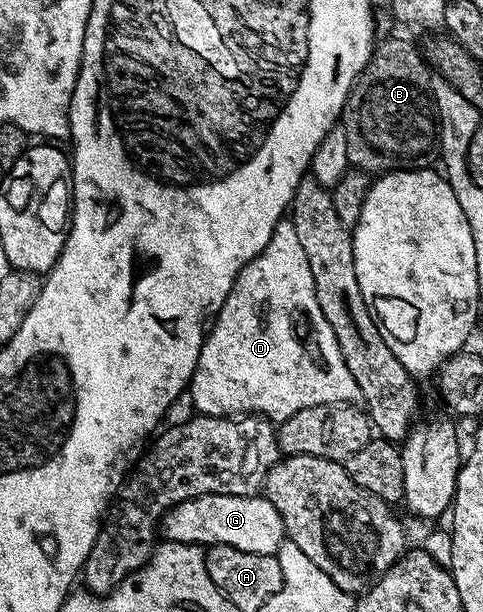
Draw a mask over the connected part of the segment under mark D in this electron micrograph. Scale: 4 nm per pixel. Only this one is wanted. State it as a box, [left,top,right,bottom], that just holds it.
[188,218,361,425]

